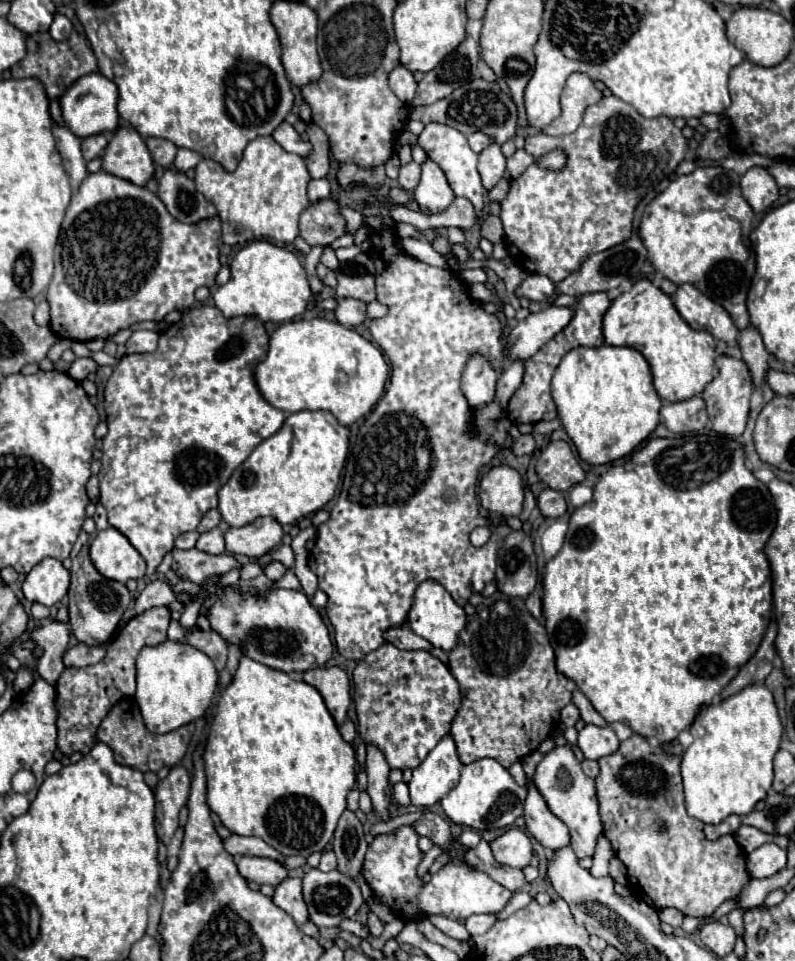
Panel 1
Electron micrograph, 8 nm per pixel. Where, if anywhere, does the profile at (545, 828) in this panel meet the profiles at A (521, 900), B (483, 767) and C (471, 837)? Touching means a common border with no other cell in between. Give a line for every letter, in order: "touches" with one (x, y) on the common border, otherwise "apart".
A: apart
B: touches (524, 800)
C: apart

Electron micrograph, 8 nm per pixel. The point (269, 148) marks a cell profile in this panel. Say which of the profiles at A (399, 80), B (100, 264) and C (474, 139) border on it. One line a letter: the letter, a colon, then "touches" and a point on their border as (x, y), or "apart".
A: apart
B: touches (220, 228)
C: apart

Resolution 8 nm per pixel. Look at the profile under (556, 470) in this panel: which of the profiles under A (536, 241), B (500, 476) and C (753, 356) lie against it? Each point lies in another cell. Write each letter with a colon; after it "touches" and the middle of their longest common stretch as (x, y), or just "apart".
A: apart
B: apart
C: apart

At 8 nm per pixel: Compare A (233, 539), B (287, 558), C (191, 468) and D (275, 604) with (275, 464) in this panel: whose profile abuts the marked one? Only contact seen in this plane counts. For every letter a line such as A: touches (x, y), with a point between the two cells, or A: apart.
A: touches (259, 517)
B: apart
C: touches (246, 458)
D: apart

